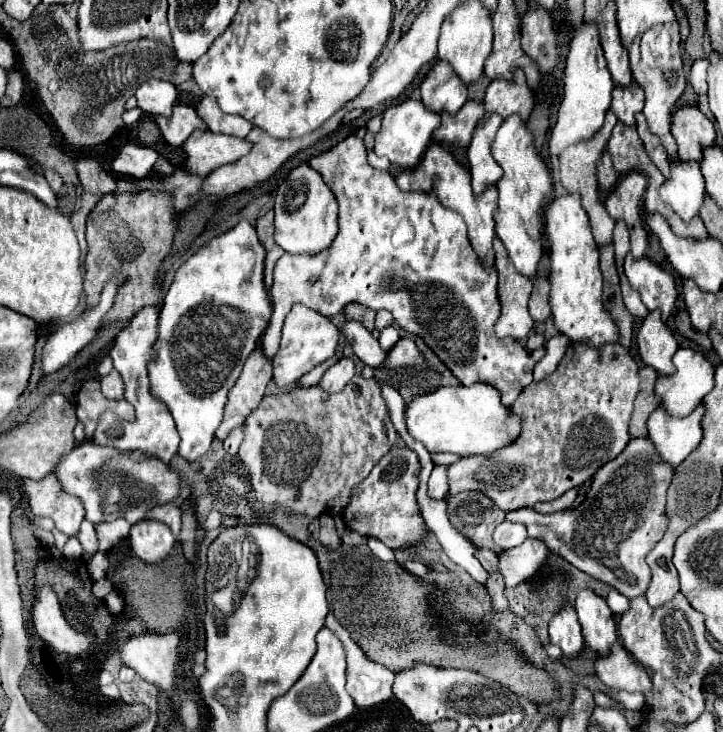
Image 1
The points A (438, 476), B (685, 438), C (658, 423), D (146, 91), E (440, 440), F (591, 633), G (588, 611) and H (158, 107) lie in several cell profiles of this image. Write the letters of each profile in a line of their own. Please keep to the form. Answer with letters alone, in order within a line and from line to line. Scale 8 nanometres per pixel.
A
B C
D H
E
F G

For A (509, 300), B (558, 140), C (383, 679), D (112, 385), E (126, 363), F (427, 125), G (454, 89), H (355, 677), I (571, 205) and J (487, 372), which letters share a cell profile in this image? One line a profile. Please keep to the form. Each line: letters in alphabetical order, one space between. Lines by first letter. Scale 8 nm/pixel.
A
B
C H
D
E
F
G
I
J

